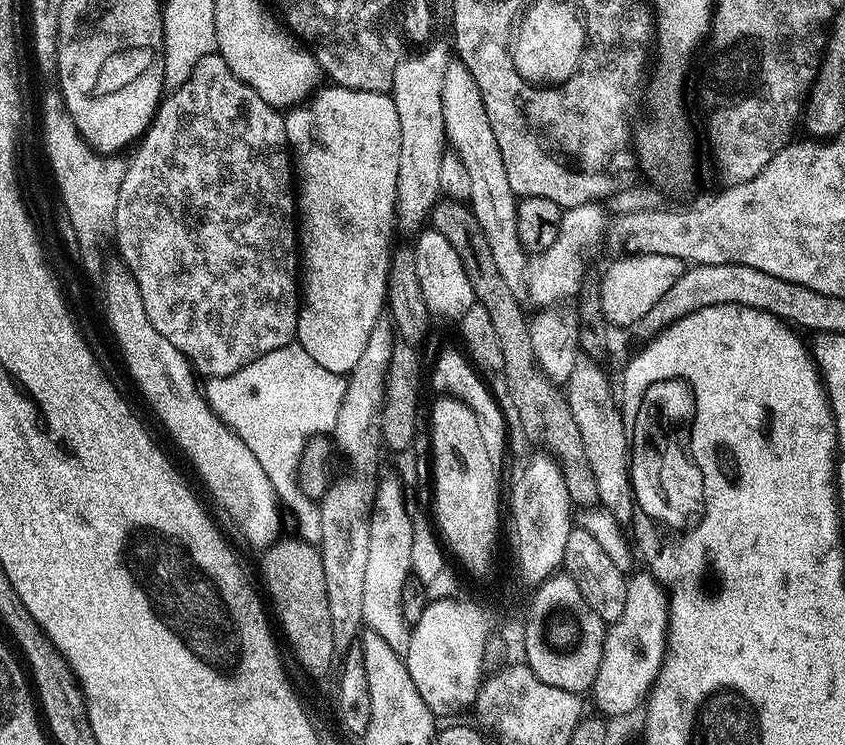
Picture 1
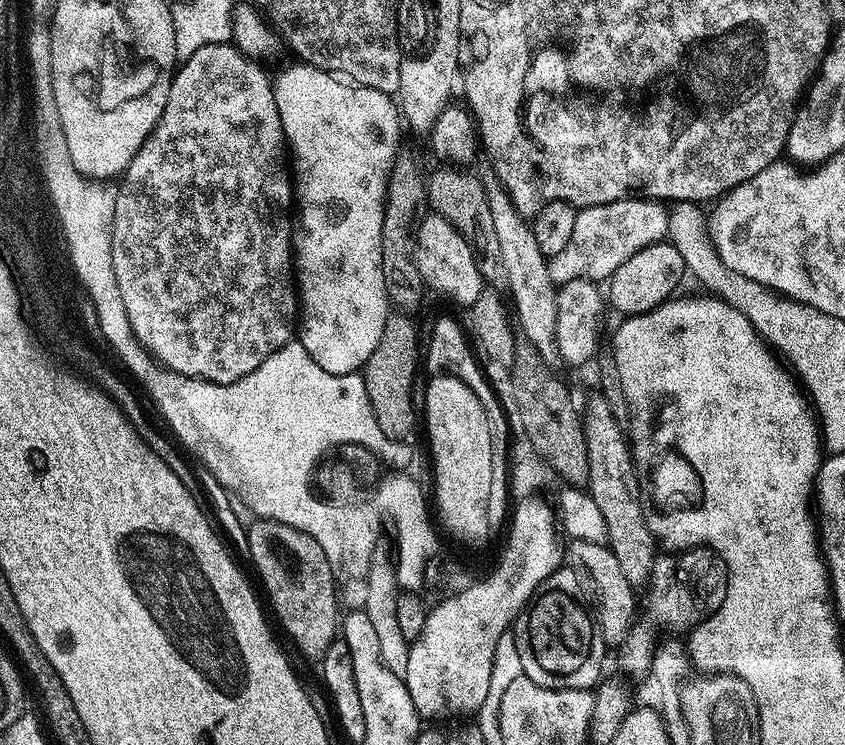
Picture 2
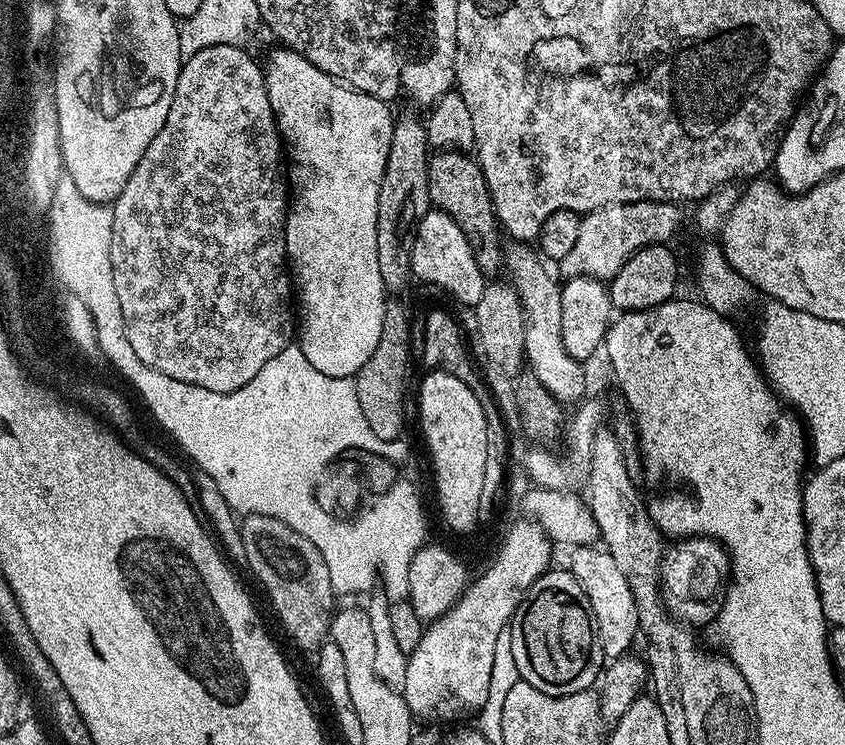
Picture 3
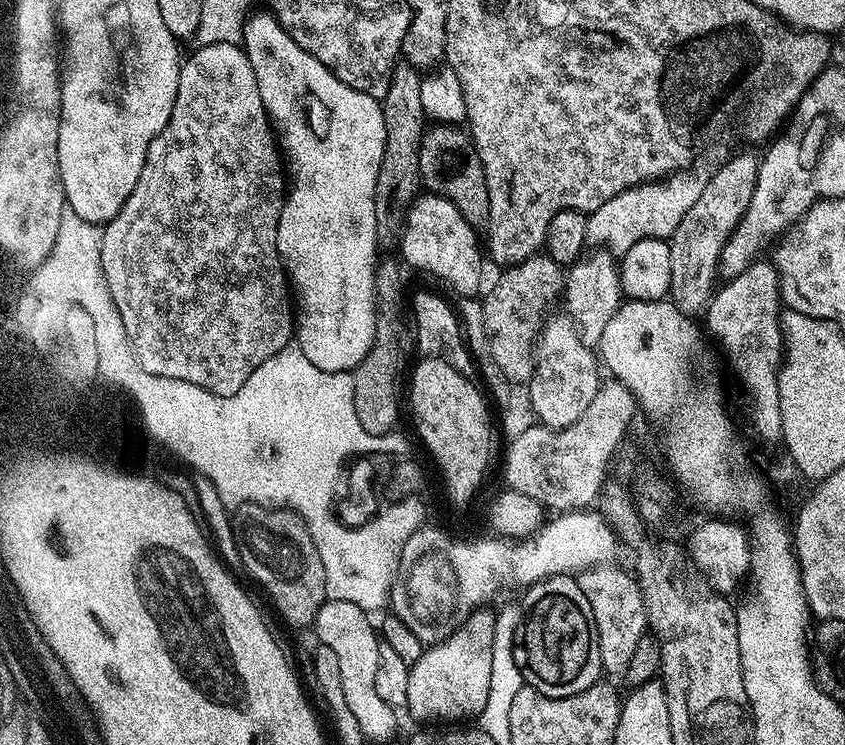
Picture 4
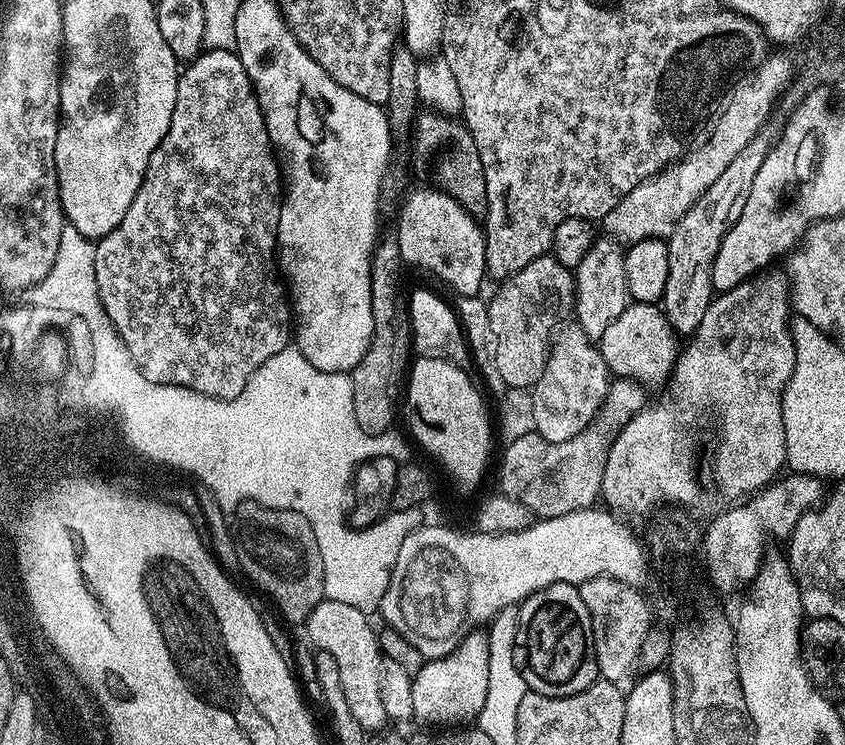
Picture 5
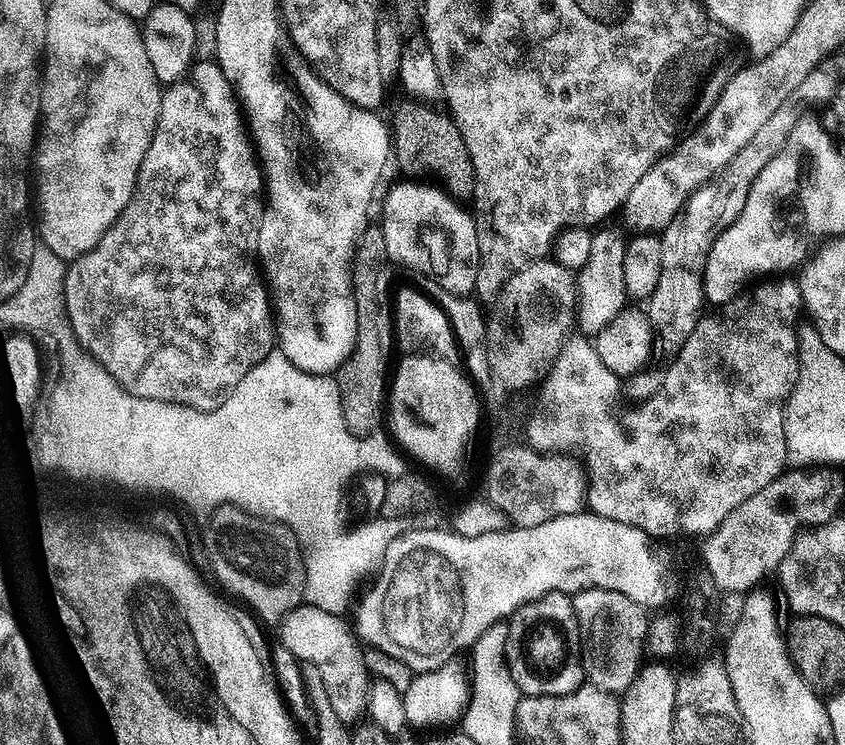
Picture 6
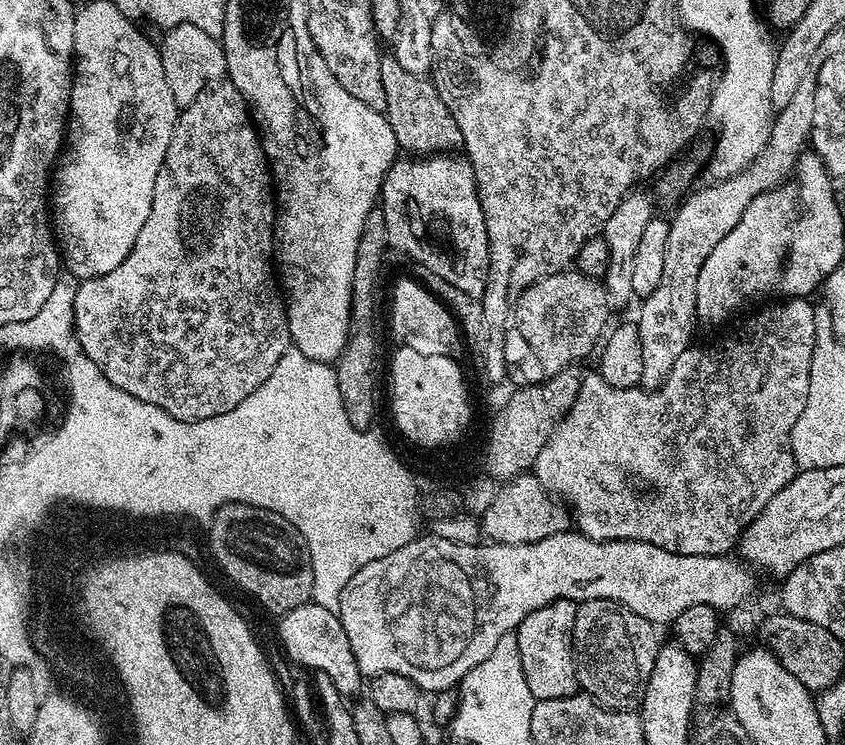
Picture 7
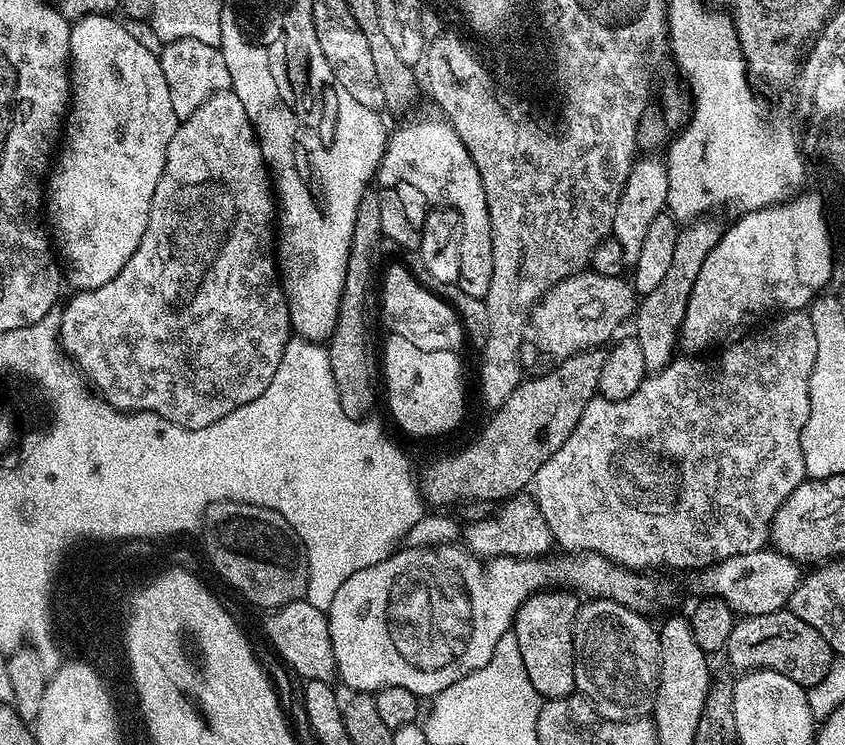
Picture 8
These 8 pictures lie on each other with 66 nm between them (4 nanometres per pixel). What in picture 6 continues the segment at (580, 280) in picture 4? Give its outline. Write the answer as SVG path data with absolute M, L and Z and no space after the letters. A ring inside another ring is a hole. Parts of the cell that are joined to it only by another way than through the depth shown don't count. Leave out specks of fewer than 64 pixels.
M600 226L592 232L591 254L586 266L578 270L578 328L581 333L595 334L601 332L618 313L625 311L624 300L629 299L626 282L622 274L622 266L626 258L626 236L616 228Z

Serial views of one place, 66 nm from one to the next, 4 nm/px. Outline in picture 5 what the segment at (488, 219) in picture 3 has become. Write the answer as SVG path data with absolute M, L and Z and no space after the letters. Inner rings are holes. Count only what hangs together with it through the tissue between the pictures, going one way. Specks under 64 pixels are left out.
M424 110L415 117L416 164L432 175L431 183L448 195L474 218L483 217L488 208L486 202L486 178L482 170L482 158L474 146L474 138L459 119L441 116L438 112ZM436 183L436 184L435 184Z

